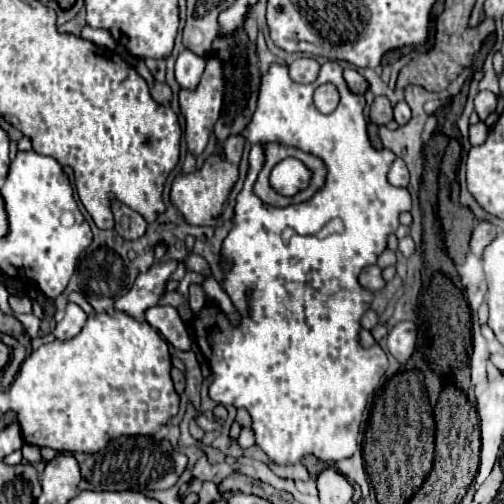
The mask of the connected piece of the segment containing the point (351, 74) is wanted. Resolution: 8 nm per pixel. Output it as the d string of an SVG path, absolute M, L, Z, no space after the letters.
M345 69L343 77L345 77L345 81L353 93L365 93L369 89L369 83L365 81L365 77L359 75L355 69Z

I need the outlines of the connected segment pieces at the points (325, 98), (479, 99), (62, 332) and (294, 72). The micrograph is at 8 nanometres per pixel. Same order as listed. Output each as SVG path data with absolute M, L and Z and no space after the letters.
M325 83L315 89L313 100L321 113L331 113L339 103L339 91L333 83Z
M479 91L479 95L475 97L475 111L479 119L483 121L489 113L493 113L495 107L497 107L497 95L493 95L491 91Z
M69 303L65 317L57 323L57 327L55 327L55 331L53 331L55 339L57 339L57 341L69 341L71 337L75 337L75 335L83 329L85 321L87 321L85 311L83 311L79 305Z
M299 57L289 65L289 75L297 83L311 83L319 73L319 63L313 57Z

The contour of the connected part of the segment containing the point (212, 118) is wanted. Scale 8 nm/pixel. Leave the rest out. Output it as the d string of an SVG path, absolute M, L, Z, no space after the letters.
M207 55L207 65L203 71L203 77L199 81L199 85L191 91L191 89L181 89L179 91L179 105L181 105L181 113L185 115L185 139L187 139L187 147L193 155L201 155L203 149L207 147L209 135L213 131L213 125L217 123L219 115L221 115L221 107L223 107L223 89L225 89L225 73L223 73L223 61L215 55Z

